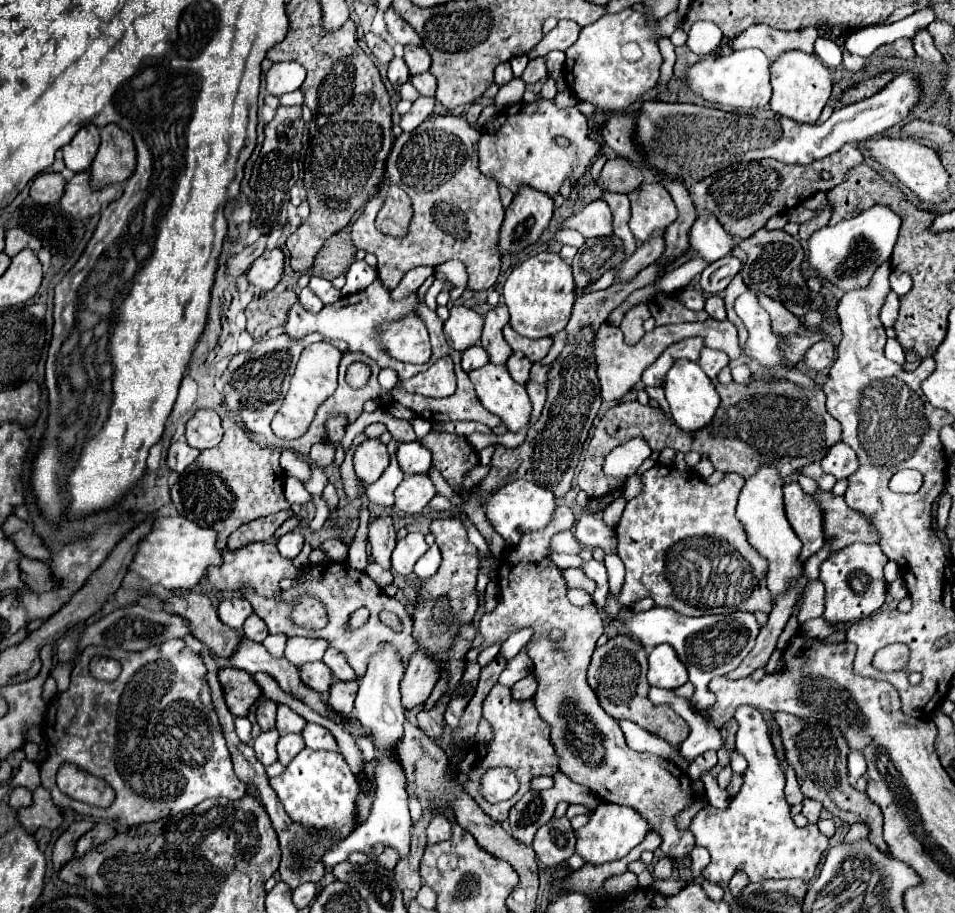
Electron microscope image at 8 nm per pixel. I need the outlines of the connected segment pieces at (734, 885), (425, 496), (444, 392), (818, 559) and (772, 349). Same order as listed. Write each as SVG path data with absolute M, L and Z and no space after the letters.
M735 872L735 876L733 876L731 882L729 882L729 888L731 888L733 896L739 896L741 888L743 888L747 882L749 882L749 878L745 876L745 872Z
M427 474L405 476L405 480L395 490L393 506L397 510L409 512L409 514L419 514L435 494L437 494L437 490Z
M449 356L439 358L429 370L401 382L407 392L419 392L423 396L449 396L455 392L457 378L453 372L453 360Z
M819 550L813 558L809 558L809 560L805 562L805 572L803 572L803 576L807 578L807 584L811 584L813 580L819 580L819 566L821 566L821 562L823 562L827 556L829 556L829 552Z
M747 290L735 300L733 308L749 332L743 352L751 358L749 368L753 380L763 378L759 374L759 366L785 366L785 360L779 354L779 336L773 336L769 314L759 306L757 296Z

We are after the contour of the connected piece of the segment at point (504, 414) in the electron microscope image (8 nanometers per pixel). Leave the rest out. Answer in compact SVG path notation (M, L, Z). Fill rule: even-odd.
M485 364L473 372L469 378L477 390L481 404L495 416L503 420L509 432L521 430L529 422L531 400L523 384L517 384L505 366Z

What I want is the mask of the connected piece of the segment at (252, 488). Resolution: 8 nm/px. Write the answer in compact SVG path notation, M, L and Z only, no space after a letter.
M225 418L223 430L223 440L211 450L203 450L171 488L177 512L199 526L217 530L217 548L221 550L225 550L229 534L241 524L289 508L283 496L285 472L279 466L279 450L259 446L233 420Z

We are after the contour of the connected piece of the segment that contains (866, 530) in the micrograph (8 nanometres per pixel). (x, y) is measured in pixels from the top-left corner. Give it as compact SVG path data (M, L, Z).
M817 490L813 496L823 512L825 546L829 546L831 554L853 542L877 542L877 532L873 532L869 520L851 510L843 496L835 496L833 492L825 490Z

